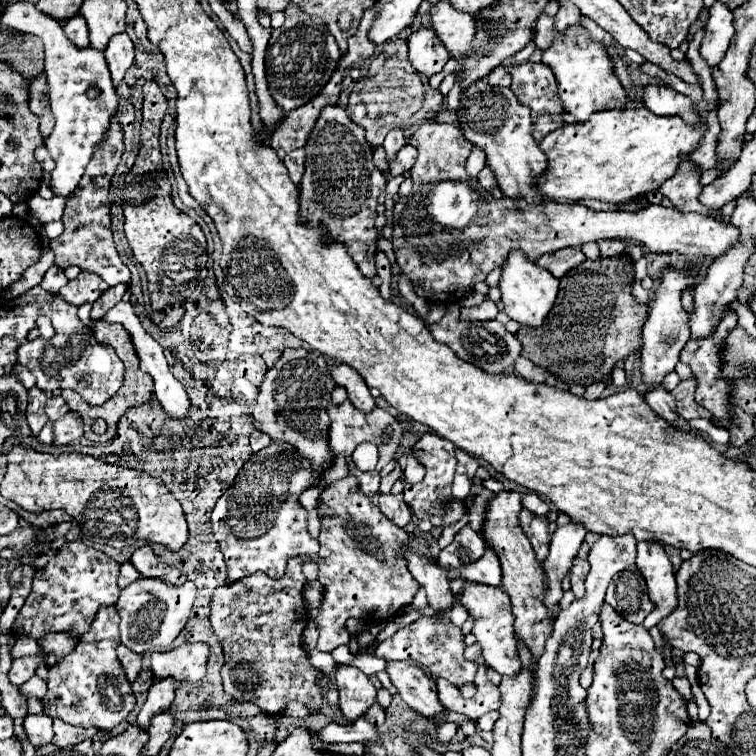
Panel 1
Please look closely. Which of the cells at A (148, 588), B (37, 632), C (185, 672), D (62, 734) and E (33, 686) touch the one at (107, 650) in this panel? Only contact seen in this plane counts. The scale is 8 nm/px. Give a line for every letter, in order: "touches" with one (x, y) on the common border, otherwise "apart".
A: touches (117, 624)
B: touches (94, 618)
C: apart
D: touches (75, 725)
E: touches (46, 691)

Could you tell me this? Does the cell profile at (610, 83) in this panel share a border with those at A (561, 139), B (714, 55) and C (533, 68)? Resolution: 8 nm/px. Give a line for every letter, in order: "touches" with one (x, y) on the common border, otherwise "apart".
A: touches (600, 110)
B: apart
C: touches (556, 80)

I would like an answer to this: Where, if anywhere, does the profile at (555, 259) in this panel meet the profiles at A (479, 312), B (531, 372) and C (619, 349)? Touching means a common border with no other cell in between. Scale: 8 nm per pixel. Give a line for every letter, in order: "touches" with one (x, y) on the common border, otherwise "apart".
A: apart
B: apart
C: touches (571, 268)

